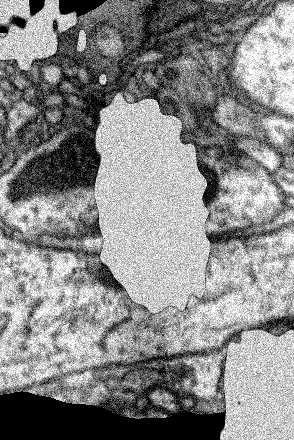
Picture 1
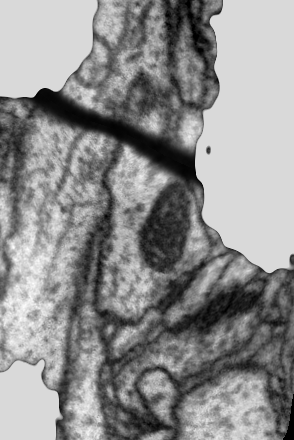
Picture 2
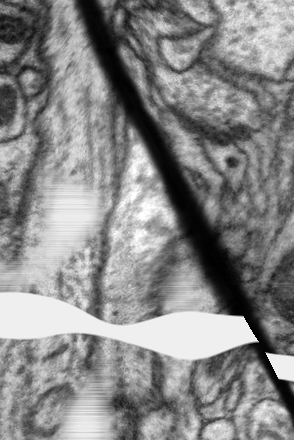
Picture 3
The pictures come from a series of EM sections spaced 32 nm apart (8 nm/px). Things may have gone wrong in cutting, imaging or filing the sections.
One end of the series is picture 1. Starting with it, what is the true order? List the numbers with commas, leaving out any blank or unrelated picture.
1, 2, 3

